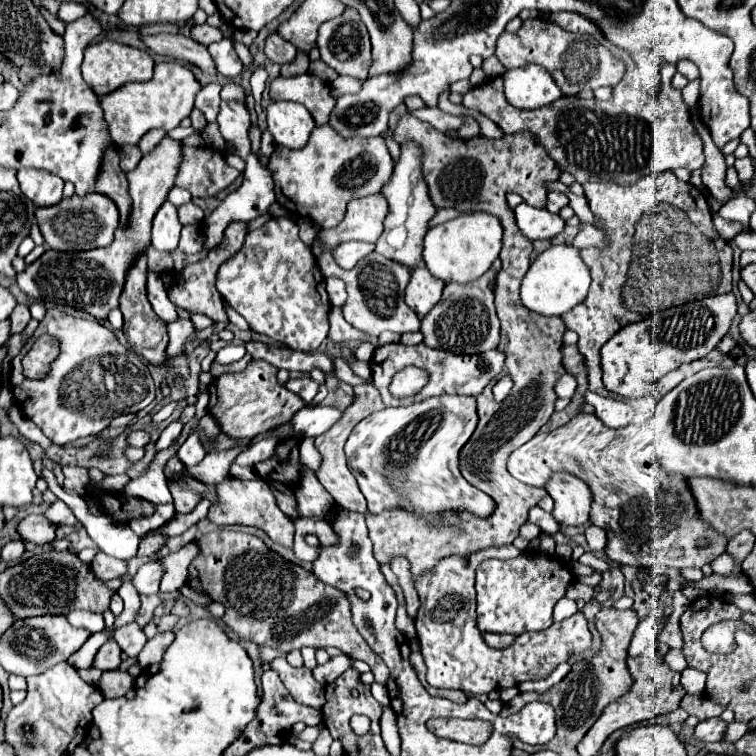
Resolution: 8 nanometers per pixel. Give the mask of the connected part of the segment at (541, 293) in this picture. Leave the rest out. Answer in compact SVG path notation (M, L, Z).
M552 245L530 265L520 285L520 299L530 311L536 311L544 317L560 317L586 299L588 287L590 271L580 259L580 249L576 249L574 245Z

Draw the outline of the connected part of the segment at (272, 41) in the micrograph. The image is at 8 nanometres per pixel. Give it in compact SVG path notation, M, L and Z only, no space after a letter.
M272 33L266 37L266 55L270 61L274 63L288 63L294 59L296 55L296 47L292 47L292 43L288 43L286 39L282 39L280 35Z

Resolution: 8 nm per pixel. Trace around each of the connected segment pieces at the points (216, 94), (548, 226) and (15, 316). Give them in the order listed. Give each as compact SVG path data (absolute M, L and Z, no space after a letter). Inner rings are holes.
M216 83L202 87L202 91L196 95L196 107L204 113L208 123L216 121L218 105L220 105L220 85L216 85Z
M520 203L514 209L514 217L522 235L532 241L550 239L564 229L564 221L560 219L560 215L552 215L546 209L536 209L528 203Z
M16 305L12 315L10 315L10 323L12 323L12 333L22 333L24 327L30 321L30 311L28 305Z

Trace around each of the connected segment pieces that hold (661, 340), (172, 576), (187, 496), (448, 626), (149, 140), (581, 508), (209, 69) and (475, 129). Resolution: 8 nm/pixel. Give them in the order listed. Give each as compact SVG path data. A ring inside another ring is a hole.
M732 293L690 301L678 307L668 307L660 315L622 327L600 349L600 369L604 387L620 397L644 397L652 385L666 373L684 363L708 355L728 333L736 317L736 299Z
M188 543L184 545L180 551L176 553L170 553L170 555L156 555L154 559L162 563L164 567L164 575L162 575L162 581L160 581L160 591L164 593L172 593L172 591L178 591L180 585L186 583L186 575L188 575L188 565L192 561L192 557L196 555L196 543Z
M184 475L184 479L180 481L170 479L170 493L174 497L176 511L184 513L184 511L192 511L198 505L198 501L206 497L206 485Z
M490 547L486 551L472 553L468 557L452 555L442 559L430 577L426 595L426 609L418 611L416 629L420 639L420 651L426 661L426 681L432 687L462 689L464 693L480 695L492 689L518 687L524 681L546 679L560 663L572 655L584 653L592 647L592 633L582 613L572 615L566 621L554 623L550 629L536 633L522 633L516 641L502 651L488 647L476 627L476 593L474 593L474 571L486 559L516 559L522 551L510 547Z
M154 129L154 131L148 131L142 139L140 139L140 143L138 143L138 147L140 147L140 151L142 151L142 155L148 155L148 153L152 153L152 149L160 143L160 139L164 137L166 133L164 131L158 131L158 129Z
M556 473L546 483L546 491L554 499L552 515L560 525L588 525L592 495L580 479L568 473Z
M150 35L144 37L144 43L156 51L158 55L172 57L178 61L188 61L196 67L200 67L206 75L218 75L216 63L208 51L206 45L196 43L190 37L184 35Z
M463 116L464 124L458 129L458 135L462 139L469 139L472 136L478 136L480 127L478 122L469 116Z

